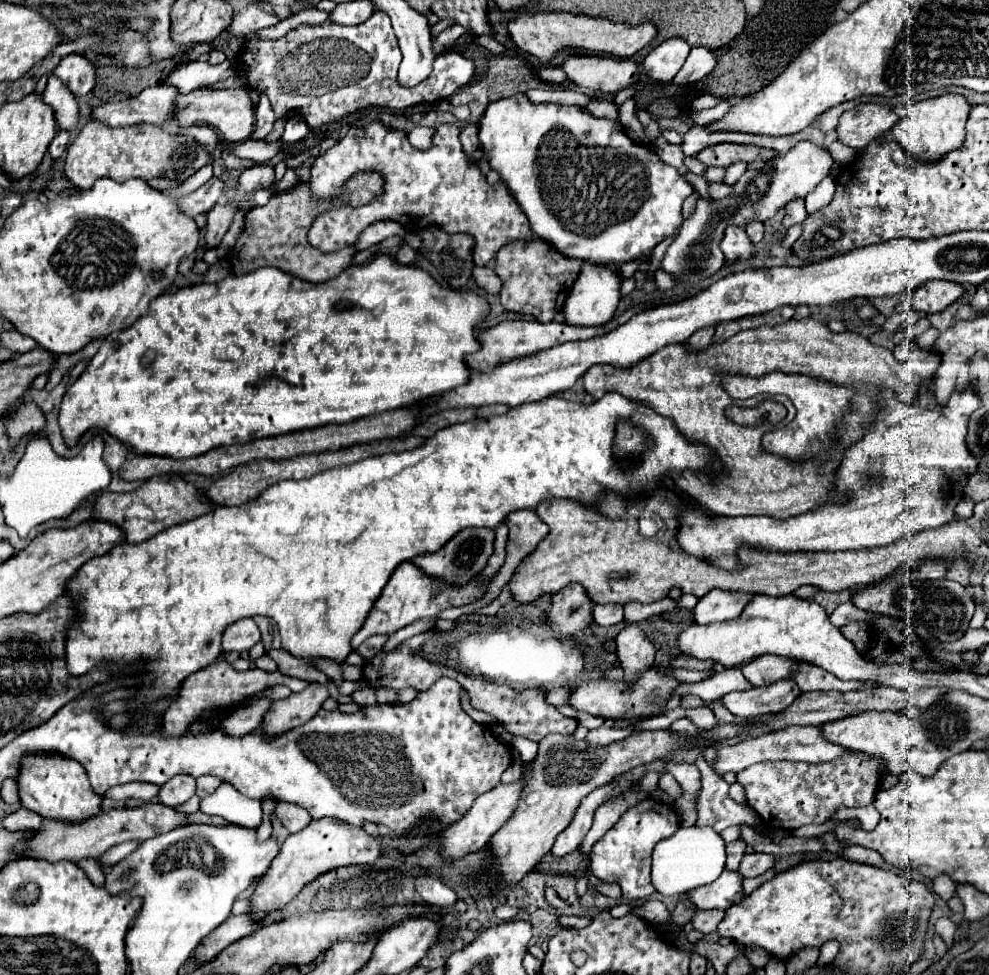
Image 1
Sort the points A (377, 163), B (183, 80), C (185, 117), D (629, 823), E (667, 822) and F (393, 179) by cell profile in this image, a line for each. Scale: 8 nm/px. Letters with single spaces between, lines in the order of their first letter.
A F
B
C
D E

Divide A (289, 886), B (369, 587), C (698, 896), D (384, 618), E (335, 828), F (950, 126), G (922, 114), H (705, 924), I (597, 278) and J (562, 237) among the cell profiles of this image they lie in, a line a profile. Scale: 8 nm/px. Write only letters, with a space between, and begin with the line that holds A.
A E
B
C
D
F G
H
I
J

